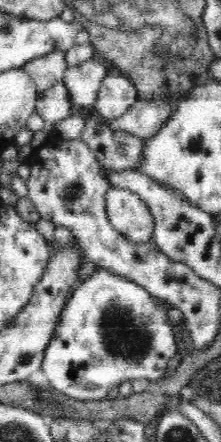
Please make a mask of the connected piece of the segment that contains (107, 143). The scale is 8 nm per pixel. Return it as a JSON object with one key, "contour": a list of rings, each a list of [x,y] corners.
{"contour":[[[86,116],[80,140],[90,147],[106,171],[138,170],[144,141],[130,133],[111,129],[103,120]]]}

